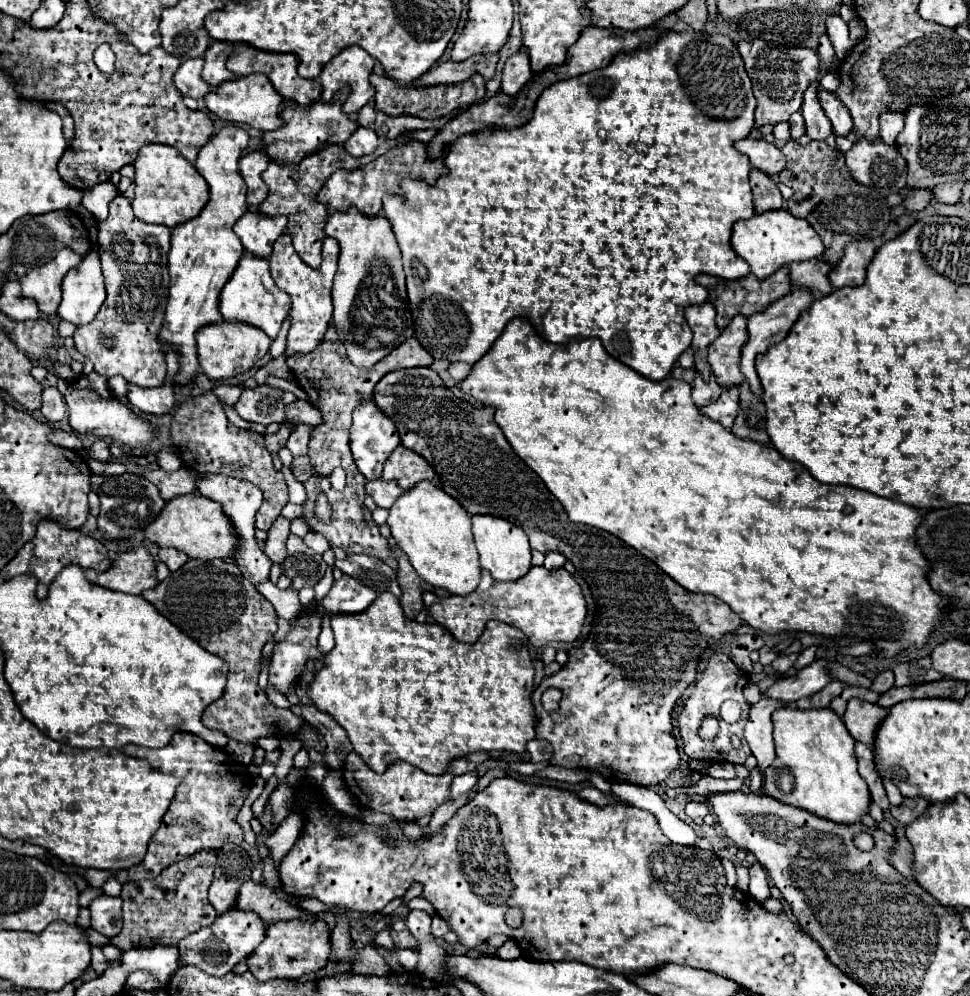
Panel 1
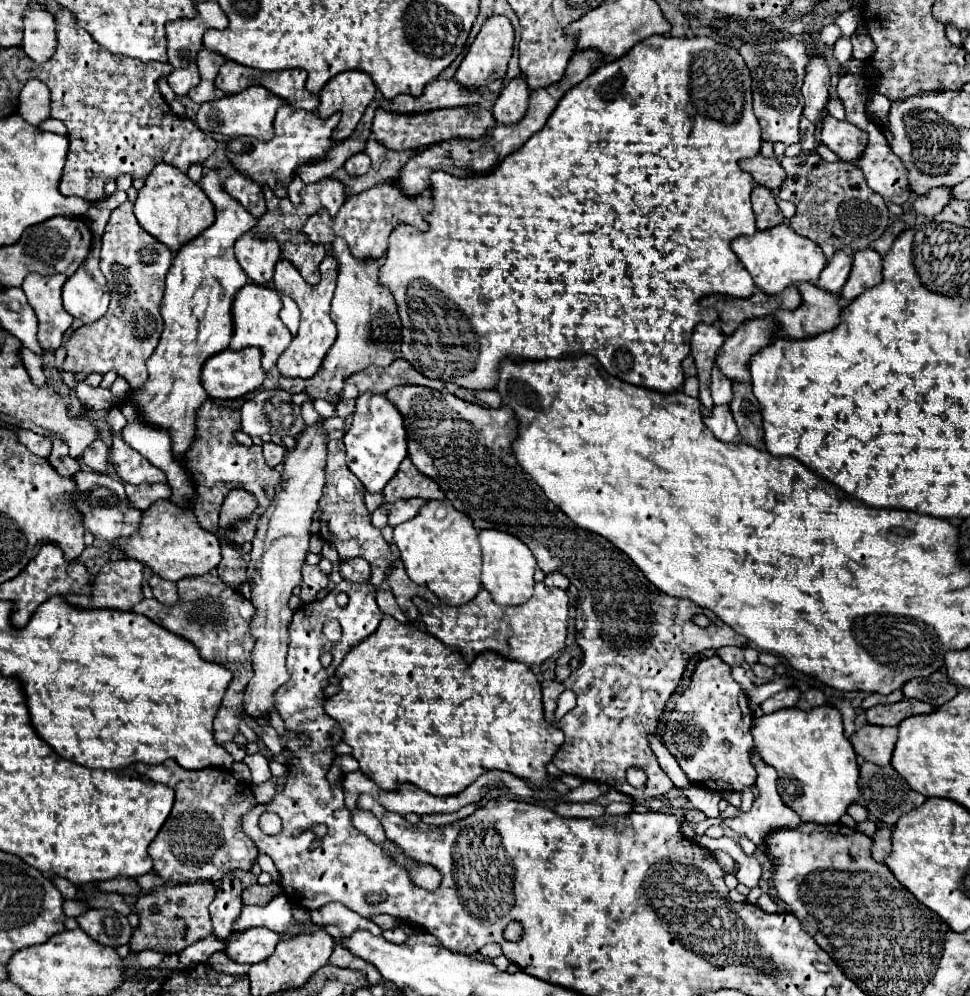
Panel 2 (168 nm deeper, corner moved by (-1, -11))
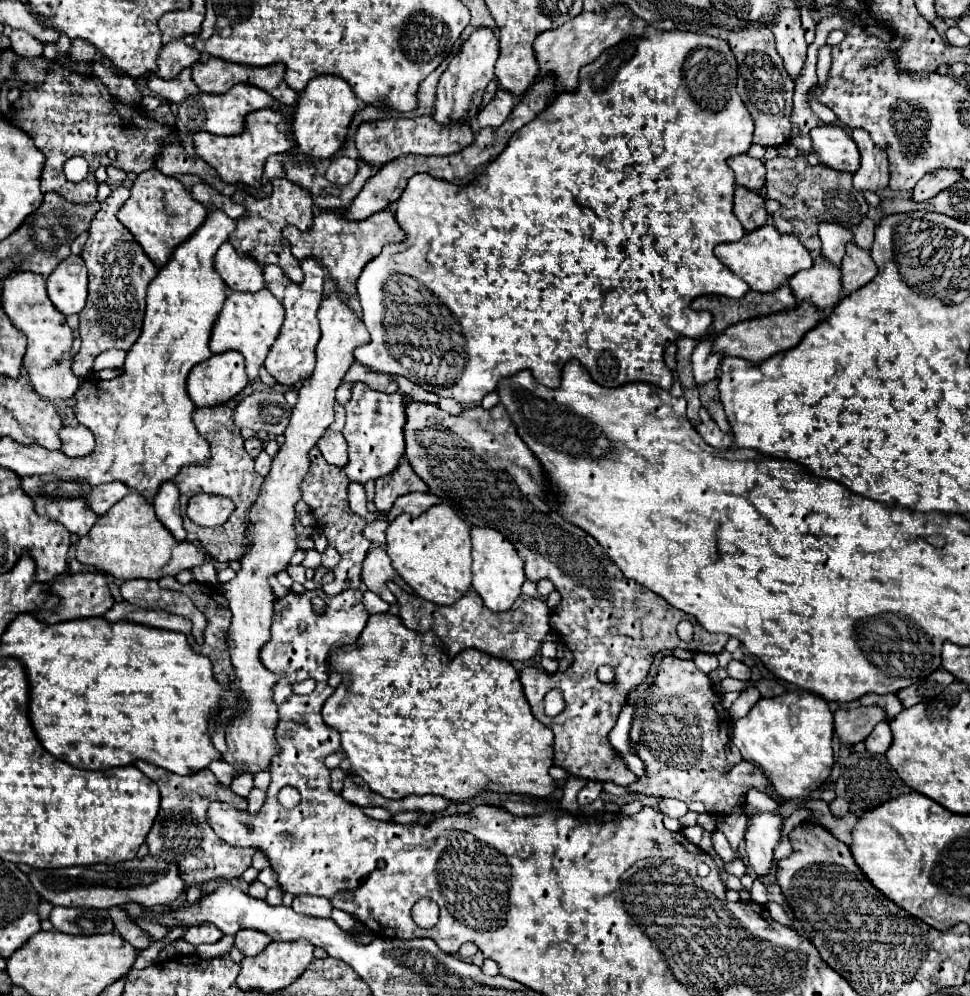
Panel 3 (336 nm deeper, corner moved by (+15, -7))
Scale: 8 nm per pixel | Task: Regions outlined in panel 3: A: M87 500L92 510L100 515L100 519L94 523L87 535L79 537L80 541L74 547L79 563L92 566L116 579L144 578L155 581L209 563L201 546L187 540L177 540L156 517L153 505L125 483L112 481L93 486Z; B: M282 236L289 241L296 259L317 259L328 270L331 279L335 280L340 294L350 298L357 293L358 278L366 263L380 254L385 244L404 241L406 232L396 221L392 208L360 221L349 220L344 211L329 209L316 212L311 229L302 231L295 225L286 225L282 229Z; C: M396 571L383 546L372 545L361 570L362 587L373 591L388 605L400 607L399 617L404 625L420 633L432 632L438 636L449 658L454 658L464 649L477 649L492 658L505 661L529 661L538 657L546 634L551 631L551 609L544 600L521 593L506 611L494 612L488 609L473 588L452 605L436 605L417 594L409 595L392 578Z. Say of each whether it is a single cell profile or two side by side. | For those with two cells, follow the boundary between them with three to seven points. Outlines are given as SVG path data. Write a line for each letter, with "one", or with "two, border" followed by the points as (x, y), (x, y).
A: two, border (131, 490), (115, 503), (100, 516)
B: one
C: two, border (391, 580), (386, 583), (386, 586), (395, 596), (397, 603)

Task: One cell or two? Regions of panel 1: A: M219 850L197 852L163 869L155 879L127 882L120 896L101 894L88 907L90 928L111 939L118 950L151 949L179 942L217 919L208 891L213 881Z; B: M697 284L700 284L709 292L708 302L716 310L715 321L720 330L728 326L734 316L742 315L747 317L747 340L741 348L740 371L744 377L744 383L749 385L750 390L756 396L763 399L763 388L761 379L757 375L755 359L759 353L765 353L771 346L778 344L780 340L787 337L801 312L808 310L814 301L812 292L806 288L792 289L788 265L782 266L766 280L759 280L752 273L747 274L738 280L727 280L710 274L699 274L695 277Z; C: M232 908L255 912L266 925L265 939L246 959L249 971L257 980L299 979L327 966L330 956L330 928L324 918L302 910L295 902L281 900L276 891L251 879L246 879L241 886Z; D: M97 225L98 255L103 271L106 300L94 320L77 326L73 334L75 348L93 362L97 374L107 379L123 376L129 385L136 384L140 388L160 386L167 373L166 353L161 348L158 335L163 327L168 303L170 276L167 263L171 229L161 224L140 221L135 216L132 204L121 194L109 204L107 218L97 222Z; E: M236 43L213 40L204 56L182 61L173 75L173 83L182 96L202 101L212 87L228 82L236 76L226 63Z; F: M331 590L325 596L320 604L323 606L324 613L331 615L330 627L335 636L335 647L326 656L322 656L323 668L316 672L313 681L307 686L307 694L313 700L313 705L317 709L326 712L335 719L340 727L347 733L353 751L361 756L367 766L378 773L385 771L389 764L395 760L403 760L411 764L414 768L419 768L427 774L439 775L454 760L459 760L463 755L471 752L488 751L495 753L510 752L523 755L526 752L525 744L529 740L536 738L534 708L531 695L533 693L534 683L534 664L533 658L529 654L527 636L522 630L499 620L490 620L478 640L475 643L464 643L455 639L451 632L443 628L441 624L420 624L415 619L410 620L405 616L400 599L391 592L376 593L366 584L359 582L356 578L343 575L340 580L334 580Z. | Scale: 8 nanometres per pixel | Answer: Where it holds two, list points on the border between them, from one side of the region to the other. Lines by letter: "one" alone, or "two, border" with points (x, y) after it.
A: two, border (120, 895), (122, 900), (121, 927), (119, 932), (110, 938)
B: two, border (792, 291), (779, 297), (762, 311), (747, 317)
C: two, border (316, 917), (278, 919), (266, 925)
D: one
E: two, border (202, 56), (203, 65), (200, 76), (212, 86)
F: two, border (378, 593), (361, 611), (331, 615)

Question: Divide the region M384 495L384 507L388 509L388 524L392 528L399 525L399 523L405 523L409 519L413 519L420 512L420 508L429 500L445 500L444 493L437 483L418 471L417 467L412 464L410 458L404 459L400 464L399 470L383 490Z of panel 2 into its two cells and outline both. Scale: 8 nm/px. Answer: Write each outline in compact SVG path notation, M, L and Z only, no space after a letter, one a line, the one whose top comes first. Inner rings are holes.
M410 458L402 461L396 475L384 487L383 495L384 504L413 498L420 498L425 501L445 500L444 493L437 483L418 471Z
M413 498L406 500L395 501L392 504L384 504L383 506L388 509L388 524L392 528L399 525L399 523L405 523L409 519L413 519L420 512L420 508L427 503L424 499Z

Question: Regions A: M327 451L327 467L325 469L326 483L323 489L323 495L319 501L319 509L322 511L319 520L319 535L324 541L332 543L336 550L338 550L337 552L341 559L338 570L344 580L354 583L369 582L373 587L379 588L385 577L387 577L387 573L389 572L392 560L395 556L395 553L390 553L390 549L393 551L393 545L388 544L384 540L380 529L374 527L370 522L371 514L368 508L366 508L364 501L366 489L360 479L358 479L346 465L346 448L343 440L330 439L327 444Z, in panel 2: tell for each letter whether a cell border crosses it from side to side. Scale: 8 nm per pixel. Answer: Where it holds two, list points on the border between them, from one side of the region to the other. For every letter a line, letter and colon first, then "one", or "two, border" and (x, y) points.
A: two, border (341, 561), (353, 557), (363, 558), (370, 567), (369, 581)

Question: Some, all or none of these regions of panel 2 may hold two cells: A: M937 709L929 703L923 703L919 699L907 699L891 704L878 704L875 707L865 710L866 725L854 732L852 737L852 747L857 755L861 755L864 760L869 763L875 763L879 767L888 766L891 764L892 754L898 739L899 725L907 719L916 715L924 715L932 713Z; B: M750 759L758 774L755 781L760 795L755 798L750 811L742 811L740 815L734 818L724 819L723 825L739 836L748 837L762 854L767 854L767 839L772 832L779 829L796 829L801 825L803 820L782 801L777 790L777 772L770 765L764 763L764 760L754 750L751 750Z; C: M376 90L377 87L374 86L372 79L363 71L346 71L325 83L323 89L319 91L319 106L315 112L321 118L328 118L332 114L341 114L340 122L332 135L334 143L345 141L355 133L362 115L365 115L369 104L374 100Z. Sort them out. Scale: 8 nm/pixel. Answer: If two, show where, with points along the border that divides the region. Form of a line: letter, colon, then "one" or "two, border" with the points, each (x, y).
A: two, border (866, 723), (882, 726), (898, 726)
B: one
C: one

